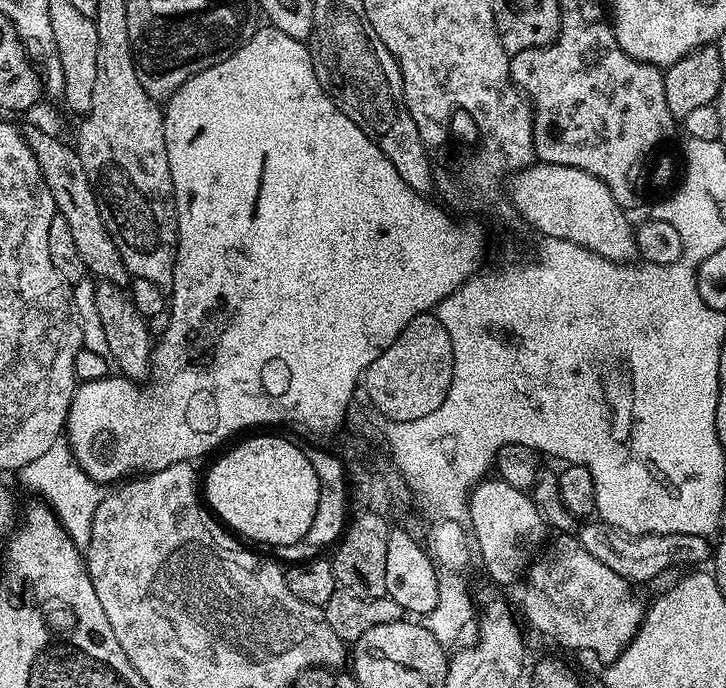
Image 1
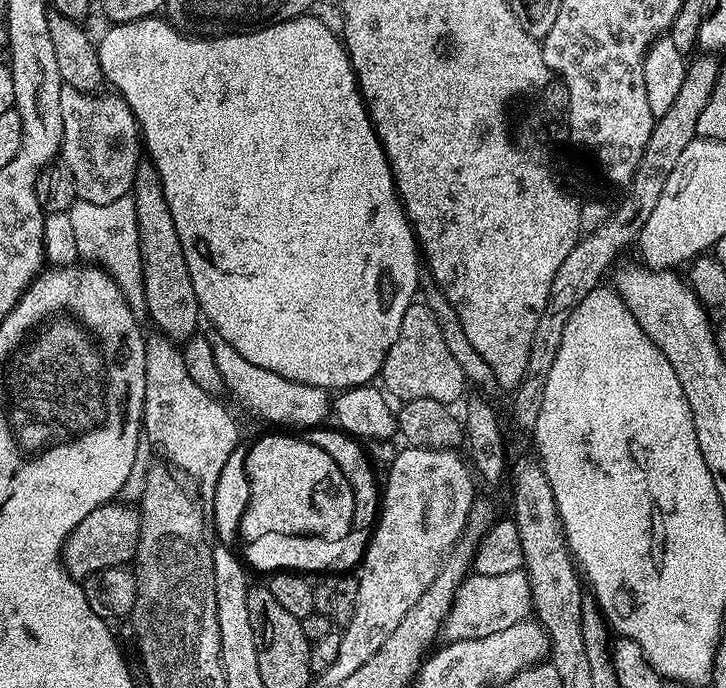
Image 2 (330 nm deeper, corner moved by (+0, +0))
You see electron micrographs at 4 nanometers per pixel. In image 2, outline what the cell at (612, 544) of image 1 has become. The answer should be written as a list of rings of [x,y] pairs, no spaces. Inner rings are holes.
[[[524,570],[511,572],[510,574],[486,574],[485,576],[472,574],[463,580],[460,589],[456,591],[456,597],[452,599],[448,617],[444,619],[442,636],[448,642],[486,638],[486,634],[498,634],[498,630],[506,630],[509,626],[514,626],[518,622],[529,619],[532,615],[531,588],[528,585],[527,574]]]

